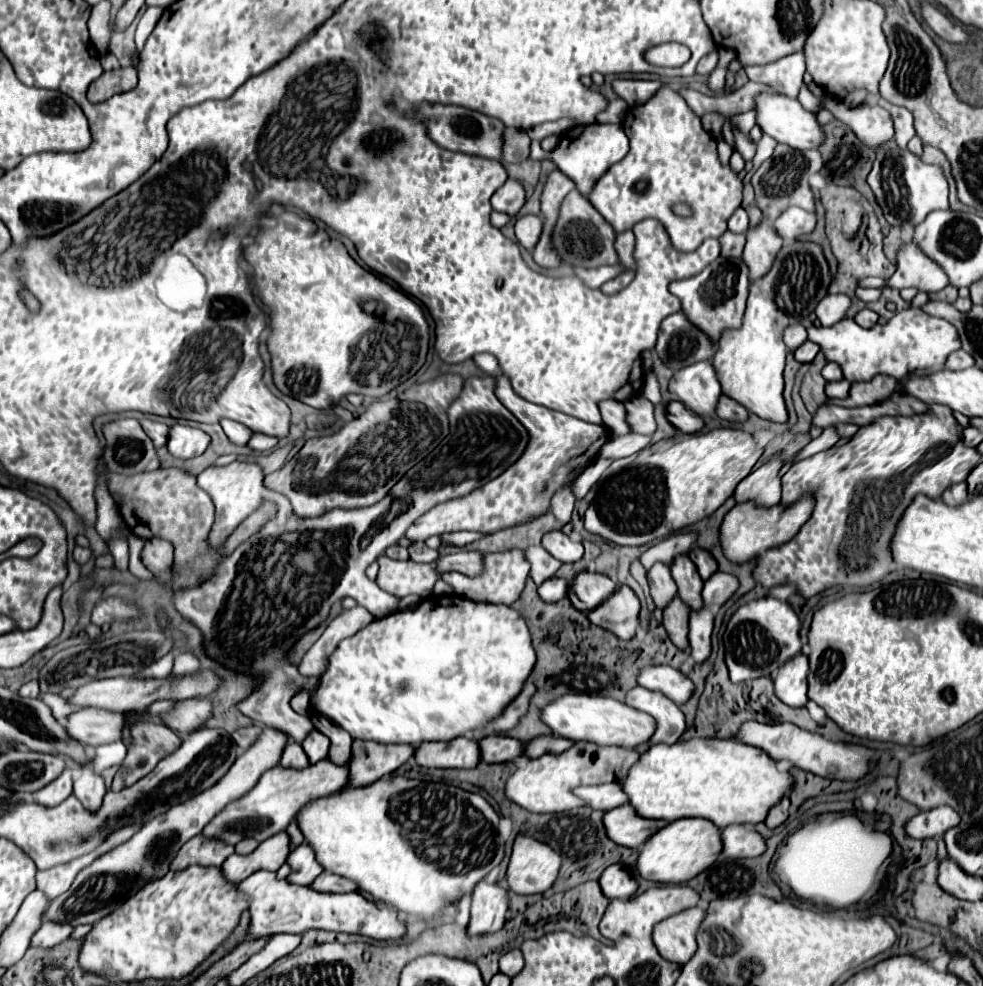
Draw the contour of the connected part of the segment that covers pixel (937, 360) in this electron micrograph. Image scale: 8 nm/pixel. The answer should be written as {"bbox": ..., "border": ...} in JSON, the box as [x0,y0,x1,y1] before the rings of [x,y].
{"bbox":[807,308,961,382],"border":[[[919,308],[897,312],[887,324],[875,324],[865,330],[857,326],[851,318],[841,320],[831,328],[807,328],[809,340],[819,344],[825,352],[827,360],[833,360],[841,366],[843,378],[849,382],[865,382],[875,378],[877,374],[887,374],[893,378],[903,378],[911,370],[943,366],[947,356],[961,348],[961,340],[957,330],[947,320],[937,316],[929,316]]]}

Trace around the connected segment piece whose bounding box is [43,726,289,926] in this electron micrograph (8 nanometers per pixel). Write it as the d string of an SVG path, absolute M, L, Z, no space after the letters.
M263 726L259 738L235 760L235 764L229 768L229 772L213 784L209 790L203 790L201 794L189 798L187 802L181 802L173 808L169 808L165 814L159 814L157 818L149 820L133 838L123 842L121 846L109 850L101 858L97 858L93 864L83 868L67 892L53 898L53 902L47 906L43 914L43 922L59 922L59 924L95 924L105 914L121 906L129 894L137 892L145 882L151 882L153 878L161 878L169 872L169 862L175 858L177 850L195 834L203 830L203 826L215 818L229 802L235 802L237 798L245 796L255 782L261 778L261 774L273 766L277 766L281 752L285 744L289 742L289 736L281 730L273 730L269 726Z

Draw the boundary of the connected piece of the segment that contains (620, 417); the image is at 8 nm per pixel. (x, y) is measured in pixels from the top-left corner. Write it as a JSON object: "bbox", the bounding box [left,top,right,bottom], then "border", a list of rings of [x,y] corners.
{"bbox":[599,400,629,436],"border":[[[601,400],[599,402],[601,408],[601,416],[603,416],[603,424],[611,428],[613,434],[623,436],[629,434],[629,426],[625,422],[625,408],[621,402],[615,400]]]}

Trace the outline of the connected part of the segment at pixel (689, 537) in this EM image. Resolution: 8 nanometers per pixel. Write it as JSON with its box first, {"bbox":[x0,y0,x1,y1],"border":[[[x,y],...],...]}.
{"bbox":[639,534,695,570],"border":[[[673,534],[669,538],[661,540],[663,544],[653,544],[639,560],[643,564],[645,570],[649,570],[655,562],[663,562],[667,566],[673,564],[673,560],[685,552],[689,552],[693,548],[695,542],[695,534]]]}

